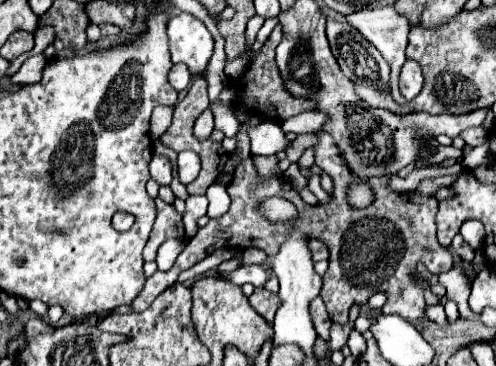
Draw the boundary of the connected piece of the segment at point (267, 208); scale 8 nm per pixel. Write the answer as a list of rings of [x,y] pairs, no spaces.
[[[267,199],[260,204],[260,212],[270,222],[294,222],[298,210],[288,200],[280,202],[279,199]]]

